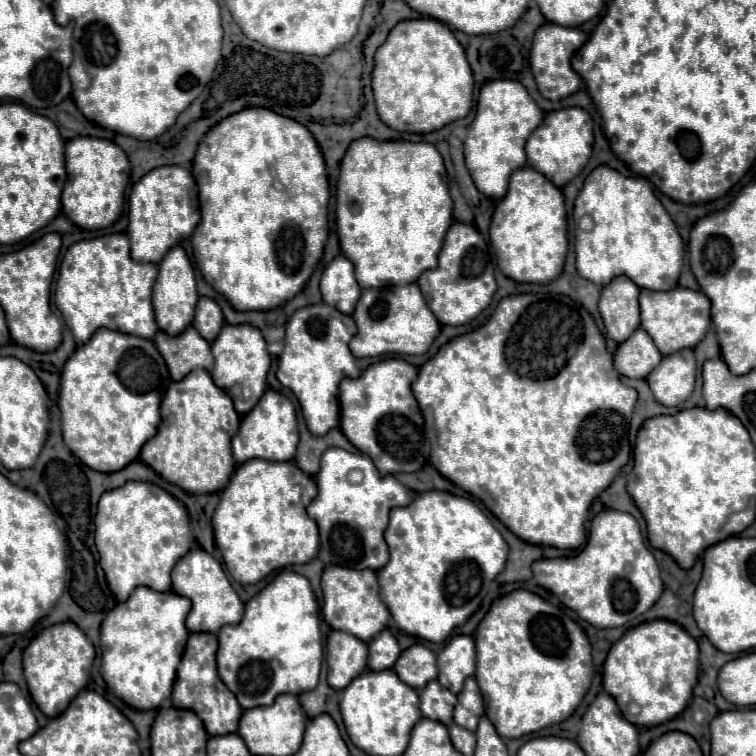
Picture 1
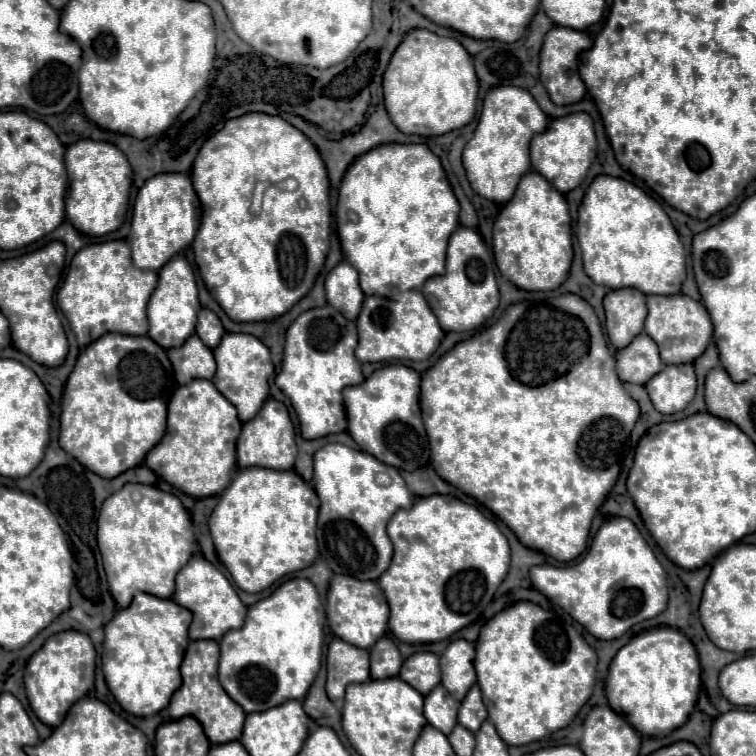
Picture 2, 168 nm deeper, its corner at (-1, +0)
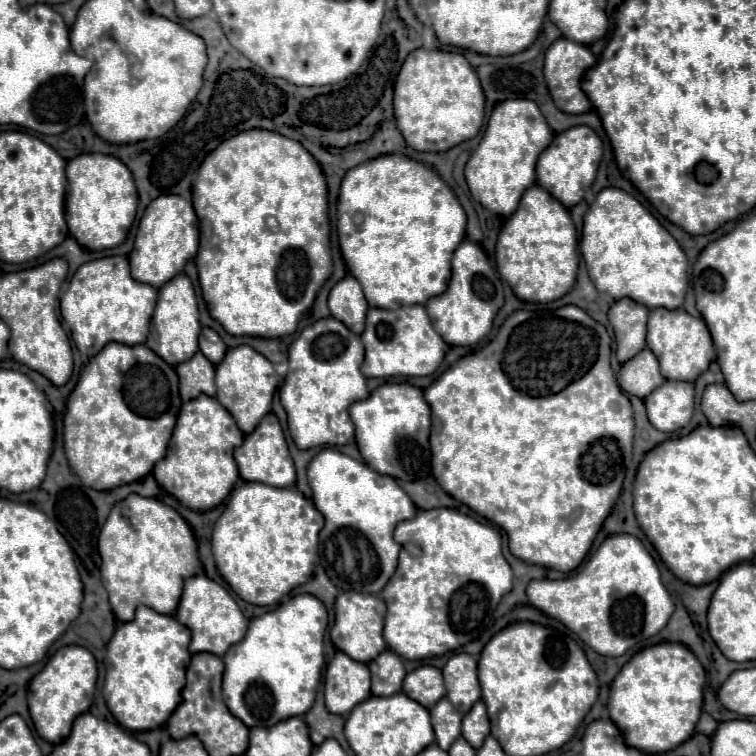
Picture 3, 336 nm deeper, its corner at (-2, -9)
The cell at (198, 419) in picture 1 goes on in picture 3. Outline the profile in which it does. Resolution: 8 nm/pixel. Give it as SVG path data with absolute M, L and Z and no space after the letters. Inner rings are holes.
M200 394L198 398L182 404L168 454L154 466L152 474L156 482L184 506L192 510L210 510L228 498L240 478L232 452L242 440L244 434L236 426L232 414L228 414L216 398Z

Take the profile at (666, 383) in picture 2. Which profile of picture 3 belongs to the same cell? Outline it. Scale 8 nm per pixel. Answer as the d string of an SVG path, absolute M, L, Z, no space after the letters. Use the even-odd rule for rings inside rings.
M666 380L648 398L644 398L648 420L662 432L674 432L686 426L694 412L694 384Z

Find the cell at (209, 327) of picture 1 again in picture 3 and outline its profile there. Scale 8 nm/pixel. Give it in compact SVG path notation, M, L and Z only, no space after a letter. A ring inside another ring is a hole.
M202 328L200 332L200 352L212 362L218 364L226 354L226 344L212 328Z

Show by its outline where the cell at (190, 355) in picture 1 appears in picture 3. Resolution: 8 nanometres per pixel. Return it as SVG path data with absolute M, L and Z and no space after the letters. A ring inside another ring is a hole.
M196 352L188 362L180 362L176 366L176 372L180 376L180 396L182 400L192 400L200 394L214 396L214 364L204 358L204 354Z

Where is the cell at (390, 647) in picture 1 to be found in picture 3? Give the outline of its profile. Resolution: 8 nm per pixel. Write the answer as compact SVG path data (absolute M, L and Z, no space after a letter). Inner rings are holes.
M384 650L378 658L374 658L370 664L372 674L372 694L374 696L392 696L402 690L402 682L406 676L402 658L392 652Z

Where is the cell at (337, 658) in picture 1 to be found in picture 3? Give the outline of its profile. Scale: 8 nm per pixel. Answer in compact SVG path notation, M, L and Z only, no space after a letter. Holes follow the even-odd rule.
M344 652L336 656L326 666L324 678L324 698L326 708L332 714L346 716L358 702L370 696L370 670L366 664L352 660Z

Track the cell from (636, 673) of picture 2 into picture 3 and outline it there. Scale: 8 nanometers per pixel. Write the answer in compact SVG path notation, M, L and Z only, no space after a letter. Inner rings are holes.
M660 642L634 654L612 682L608 712L628 746L646 754L668 752L686 742L702 712L706 672L690 648L678 642Z

